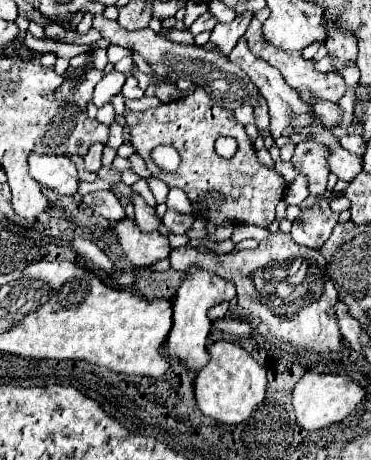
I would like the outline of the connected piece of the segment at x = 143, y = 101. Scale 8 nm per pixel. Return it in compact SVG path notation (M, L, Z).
M152 96L152 98L140 98L140 100L134 100L134 106L130 106L130 100L126 102L126 108L128 110L136 110L136 112L146 112L148 108L158 108L162 102L156 98L156 96Z

